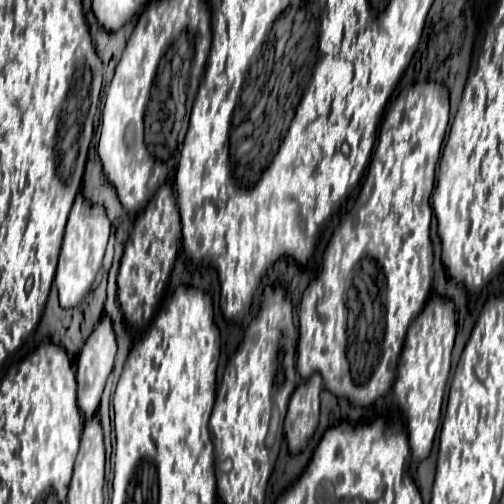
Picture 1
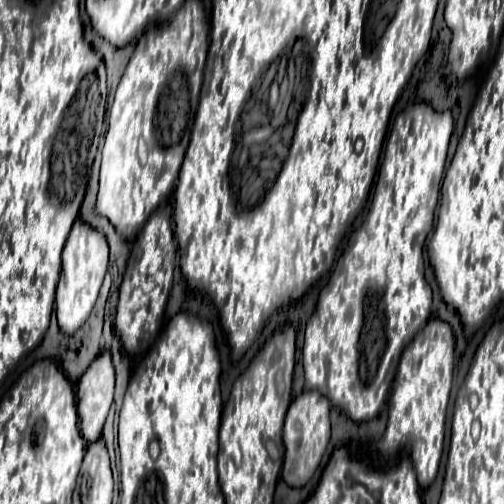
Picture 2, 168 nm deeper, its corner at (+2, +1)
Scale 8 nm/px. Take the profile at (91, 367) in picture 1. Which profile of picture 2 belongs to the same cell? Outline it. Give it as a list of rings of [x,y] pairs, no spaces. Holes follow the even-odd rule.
[[[104,350],[86,370],[76,386],[80,434],[88,444],[102,436],[104,422],[114,404],[114,366]]]

